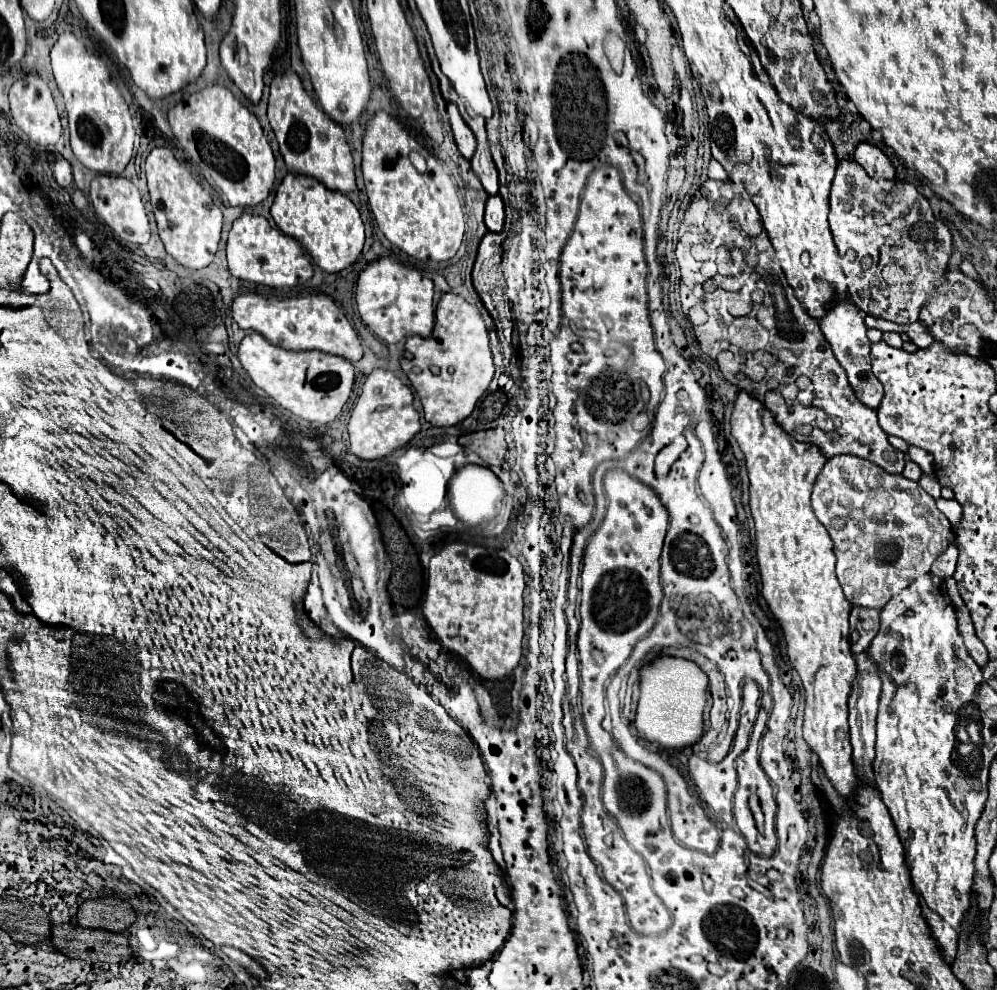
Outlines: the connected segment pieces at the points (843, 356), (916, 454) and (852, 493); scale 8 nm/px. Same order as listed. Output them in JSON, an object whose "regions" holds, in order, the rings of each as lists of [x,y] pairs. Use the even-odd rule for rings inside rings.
{"regions":[[[[839,301],[833,307],[829,307],[827,315],[821,319],[821,331],[825,335],[825,339],[829,341],[835,359],[839,361],[839,365],[845,369],[847,379],[849,379],[849,387],[853,389],[853,393],[857,395],[857,399],[871,409],[879,409],[881,399],[883,399],[883,387],[879,383],[877,377],[873,377],[871,373],[871,359],[869,359],[869,347],[871,341],[867,339],[867,327],[863,323],[863,315],[859,313],[859,309],[849,301]]],[[[909,446],[908,456],[911,461],[919,465],[924,474],[931,474],[934,471],[934,459],[930,453],[915,446]]],[[[837,455],[825,461],[813,485],[811,503],[817,519],[825,525],[829,537],[833,539],[837,579],[843,587],[847,601],[853,607],[883,609],[885,603],[901,589],[905,589],[915,577],[929,573],[931,563],[945,551],[945,547],[949,547],[951,523],[935,507],[935,501],[887,501],[885,487],[869,483],[867,469],[853,469],[851,455]],[[873,517],[883,519],[885,523],[873,523]]]]}

